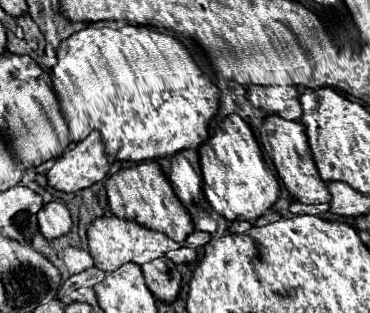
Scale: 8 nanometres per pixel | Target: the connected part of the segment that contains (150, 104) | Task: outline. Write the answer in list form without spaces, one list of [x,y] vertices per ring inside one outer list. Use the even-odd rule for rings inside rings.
[[[128,23],[118,27],[86,27],[64,39],[56,49],[56,57],[58,63],[52,69],[52,83],[74,143],[98,129],[108,155],[134,163],[172,157],[182,149],[206,143],[208,123],[218,111],[220,91],[202,75],[192,55],[178,39]]]

